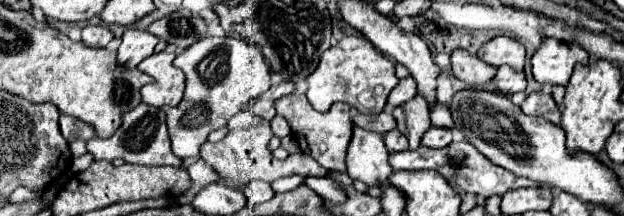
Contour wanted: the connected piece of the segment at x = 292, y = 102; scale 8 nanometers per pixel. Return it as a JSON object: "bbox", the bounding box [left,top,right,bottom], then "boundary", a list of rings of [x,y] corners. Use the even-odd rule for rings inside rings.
{"bbox":[275,94,353,172],"boundary":[[[291,94],[291,96],[283,96],[281,100],[277,100],[275,106],[277,106],[277,114],[287,118],[293,130],[293,136],[305,154],[311,154],[327,170],[345,172],[345,152],[349,148],[351,134],[353,134],[349,104],[333,104],[329,112],[321,114],[313,110],[305,94]]]}

